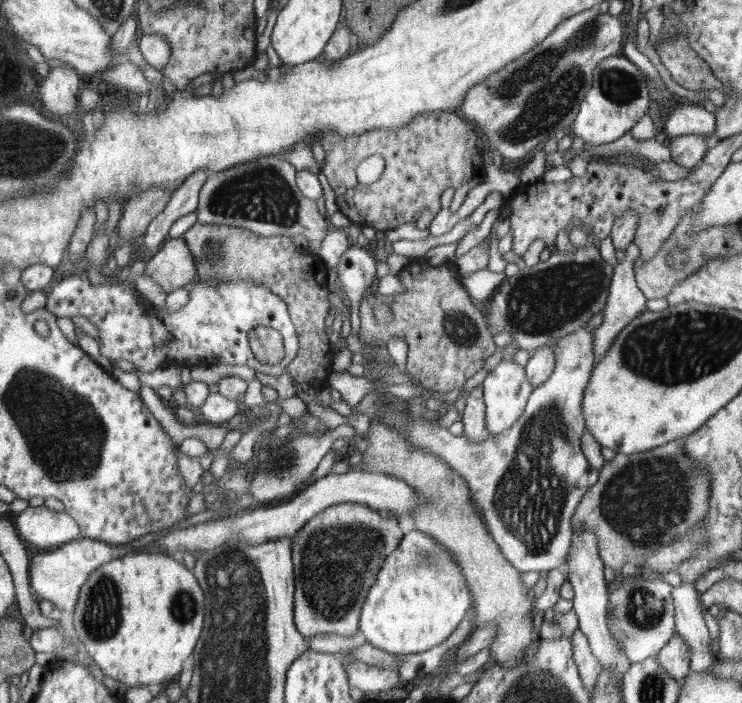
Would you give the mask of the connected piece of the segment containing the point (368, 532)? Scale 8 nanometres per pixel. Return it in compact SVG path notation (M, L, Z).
M345 502L332 506L311 519L293 537L292 554L296 596L294 596L294 622L305 638L320 633L332 633L343 637L354 636L360 629L362 605L370 590L377 585L384 558L397 550L402 530L394 517L384 518L380 512L357 502Z

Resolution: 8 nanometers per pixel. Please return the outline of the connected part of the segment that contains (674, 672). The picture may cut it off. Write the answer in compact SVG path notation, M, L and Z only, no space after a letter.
M676 633L673 638L659 651L657 661L666 672L679 682L692 672L690 660L691 647Z

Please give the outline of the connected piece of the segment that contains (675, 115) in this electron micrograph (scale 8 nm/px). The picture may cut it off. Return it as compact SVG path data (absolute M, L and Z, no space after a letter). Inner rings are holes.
M681 100L680 106L676 106L666 120L666 132L672 138L683 134L704 135L708 138L714 131L716 131L715 114L705 110L701 104L685 100Z

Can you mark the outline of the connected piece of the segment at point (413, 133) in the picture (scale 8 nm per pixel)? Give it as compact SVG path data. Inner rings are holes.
M438 112L414 116L409 124L386 130L368 130L342 138L336 132L326 132L321 138L325 160L322 173L334 190L339 211L352 223L388 231L400 224L414 223L419 229L427 229L432 219L438 218L442 208L441 196L446 188L456 188L452 212L458 211L470 189L486 179L483 156L476 140L478 129L458 113ZM370 154L384 158L386 167L380 180L372 184L360 184L356 178L356 166Z

